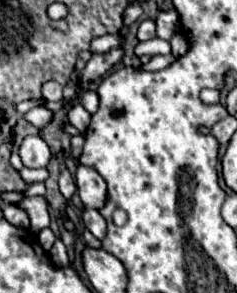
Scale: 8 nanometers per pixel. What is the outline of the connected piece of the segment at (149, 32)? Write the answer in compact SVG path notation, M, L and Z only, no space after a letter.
M151 19L141 21L139 31L137 31L137 39L147 41L147 39L153 39L153 37L155 37L155 21L151 21Z

